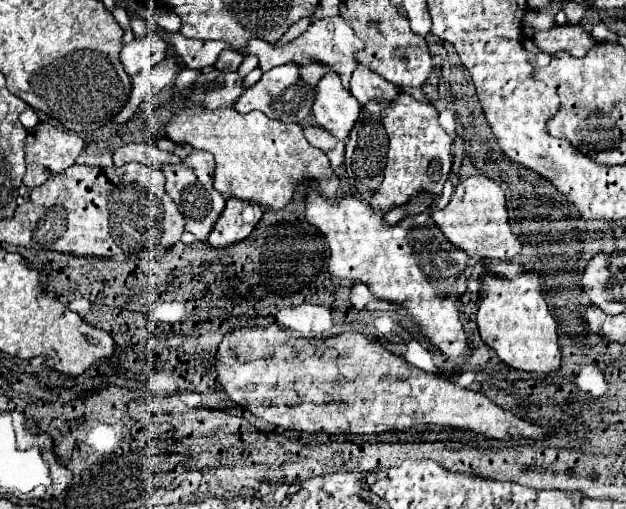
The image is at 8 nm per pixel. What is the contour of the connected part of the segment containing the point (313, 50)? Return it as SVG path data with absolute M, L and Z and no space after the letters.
M333 16L333 18L323 18L323 20L315 20L309 24L309 28L295 40L275 48L271 46L269 42L263 42L263 40L251 40L251 44L247 48L240 50L242 55L255 54L259 58L259 68L261 72L267 72L275 66L281 66L281 64L287 64L287 62L293 62L293 64L299 64L301 70L299 70L299 78L317 88L319 80L325 76L327 70L335 72L341 76L341 82L343 86L349 90L349 80L351 80L351 74L355 72L355 68L359 66L359 60L357 60L357 52L363 50L365 44L361 38L355 36L353 28L341 18L341 16Z

